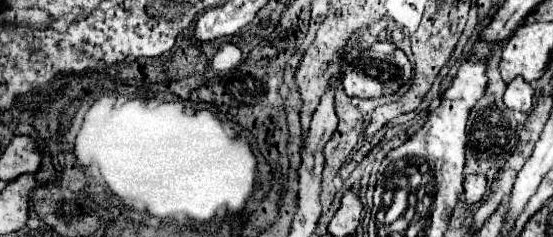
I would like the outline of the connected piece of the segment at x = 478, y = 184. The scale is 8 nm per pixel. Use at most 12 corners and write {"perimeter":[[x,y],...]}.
{"perimeter":[[465,176],[465,202],[477,204],[487,190],[483,176]]}

